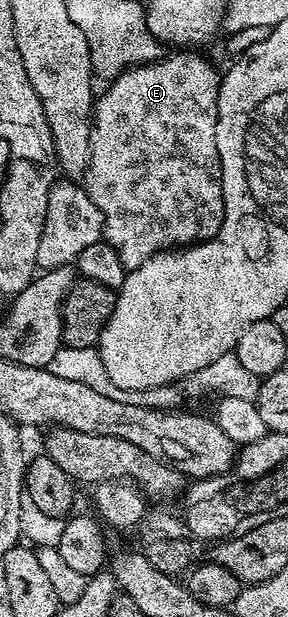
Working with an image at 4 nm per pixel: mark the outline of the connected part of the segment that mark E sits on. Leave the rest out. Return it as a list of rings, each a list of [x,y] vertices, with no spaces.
[[[195,51],[174,53],[153,64],[126,69],[105,85],[106,93],[94,102],[84,187],[102,215],[105,243],[116,250],[128,270],[139,268],[157,252],[212,239],[224,218],[222,167],[216,150],[220,72]]]

